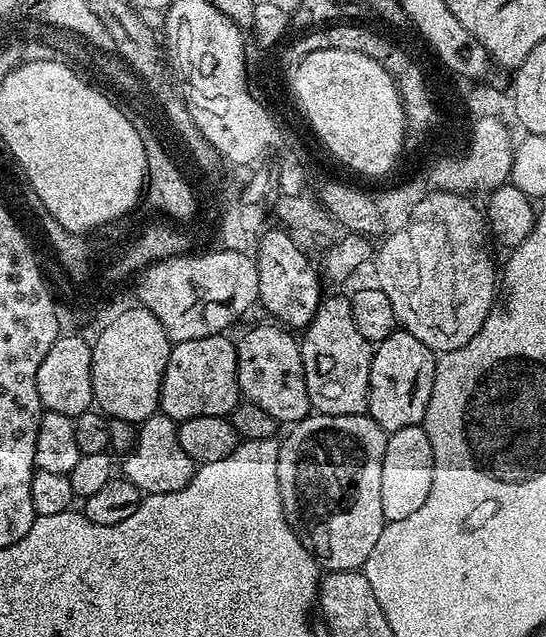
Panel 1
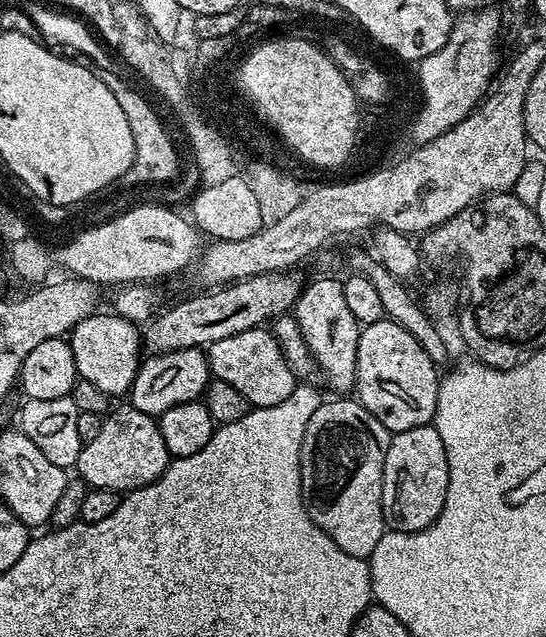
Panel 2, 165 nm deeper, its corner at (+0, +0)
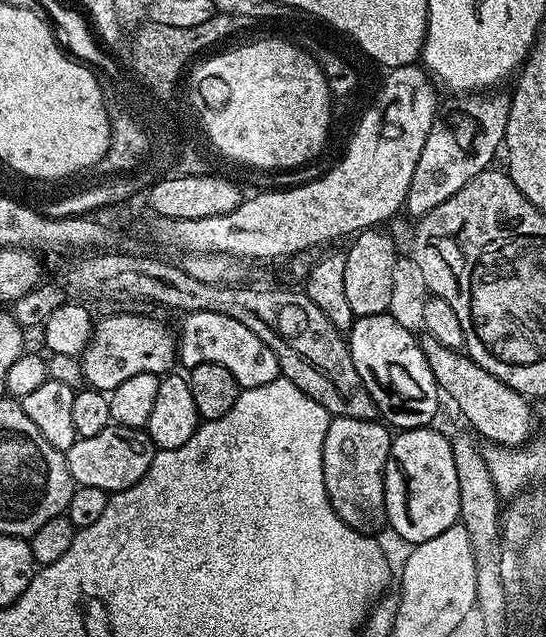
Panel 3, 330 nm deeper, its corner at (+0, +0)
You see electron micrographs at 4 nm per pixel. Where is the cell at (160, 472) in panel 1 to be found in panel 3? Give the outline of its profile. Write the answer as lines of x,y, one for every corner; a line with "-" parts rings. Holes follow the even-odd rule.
112,424
106,430
98,430
94,438
77,438
66,455
68,469
77,485
98,486
98,490
111,494
126,490
141,480
157,451
145,429

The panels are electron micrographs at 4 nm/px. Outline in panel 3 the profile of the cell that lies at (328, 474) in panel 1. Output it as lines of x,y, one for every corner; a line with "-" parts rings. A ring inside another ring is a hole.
333,416
328,421
326,440
322,442
322,474
326,494
338,518
342,518
342,522
355,532
376,534
380,527
385,527
384,467
392,438
393,433
376,420

